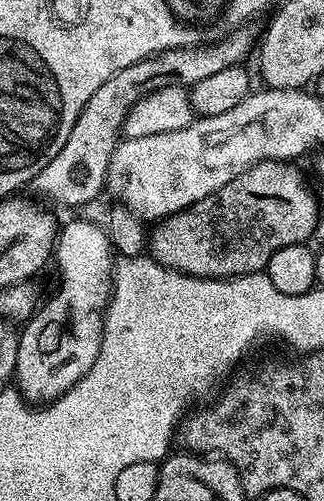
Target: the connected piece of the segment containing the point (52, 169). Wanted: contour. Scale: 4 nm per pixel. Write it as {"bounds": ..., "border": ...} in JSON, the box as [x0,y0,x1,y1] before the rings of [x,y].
{"bounds":[31,27,255,209],"border":[[[245,27],[236,29],[222,41],[198,45],[196,49],[163,51],[139,63],[131,63],[131,67],[123,67],[123,71],[111,75],[111,79],[107,79],[107,83],[103,83],[103,87],[99,87],[91,99],[87,99],[87,107],[79,111],[79,119],[75,119],[75,127],[71,127],[71,135],[67,135],[63,151],[59,151],[59,155],[55,155],[55,159],[51,159],[47,167],[43,167],[43,171],[33,178],[31,189],[42,197],[42,202],[50,201],[45,202],[50,206],[66,205],[73,209],[76,205],[95,200],[105,189],[107,167],[118,141],[122,140],[121,128],[130,107],[155,89],[172,85],[191,87],[199,83],[199,79],[207,79],[215,75],[215,71],[223,71],[223,67],[242,64],[246,60],[244,57],[255,49],[255,37],[253,41],[247,30]]]}

